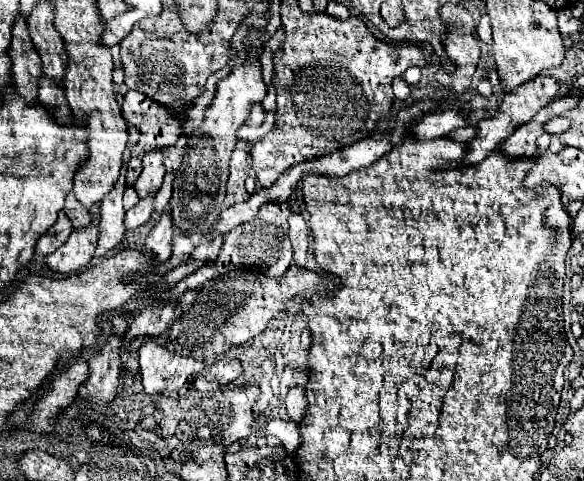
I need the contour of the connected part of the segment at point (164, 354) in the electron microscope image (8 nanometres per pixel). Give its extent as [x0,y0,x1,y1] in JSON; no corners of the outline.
[139,341,205,395]

